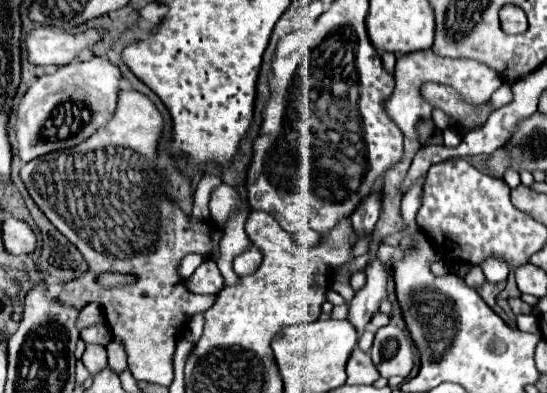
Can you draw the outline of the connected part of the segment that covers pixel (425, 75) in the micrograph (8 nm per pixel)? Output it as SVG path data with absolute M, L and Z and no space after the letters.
M421 50L421 52L411 52L405 56L397 56L397 66L395 66L395 90L391 94L391 98L387 100L385 108L387 114L395 120L395 124L401 128L403 136L417 140L415 136L415 124L419 120L431 118L431 104L427 104L421 94L419 88L425 82L439 82L439 84L449 84L455 90L461 92L461 96L469 102L469 104L483 104L491 98L491 94L503 84L503 80L497 76L497 72L493 72L491 68L487 68L485 64L477 64L475 60L453 60L453 58L443 58L437 56L433 50Z

